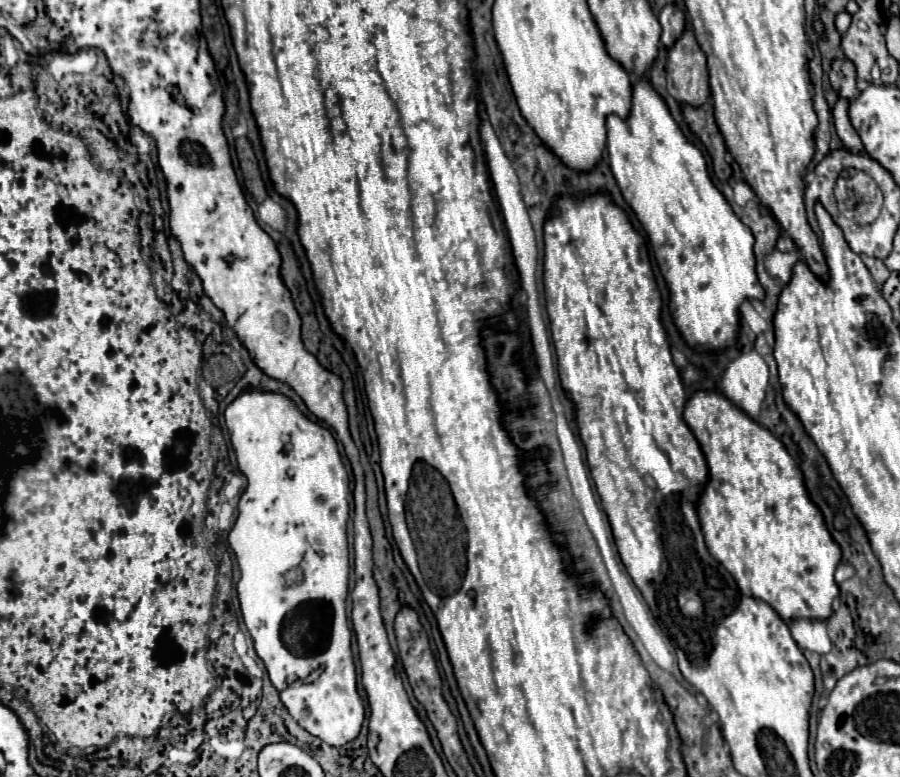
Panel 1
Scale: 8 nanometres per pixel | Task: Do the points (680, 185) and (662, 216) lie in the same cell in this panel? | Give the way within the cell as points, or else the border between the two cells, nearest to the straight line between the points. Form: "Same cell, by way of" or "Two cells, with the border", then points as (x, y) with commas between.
Same cell, by way of (663, 183)

